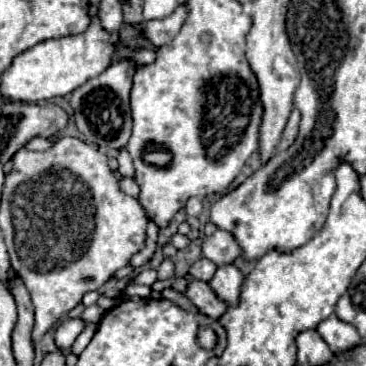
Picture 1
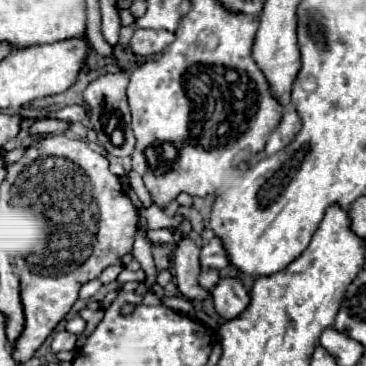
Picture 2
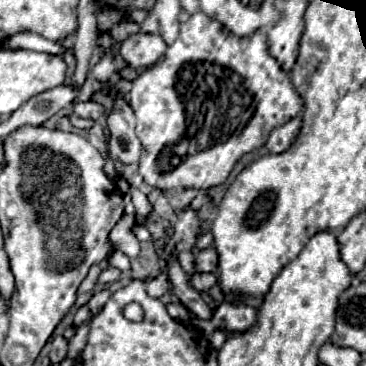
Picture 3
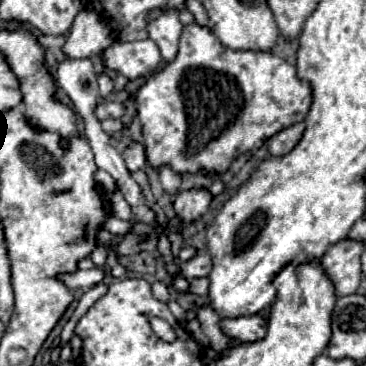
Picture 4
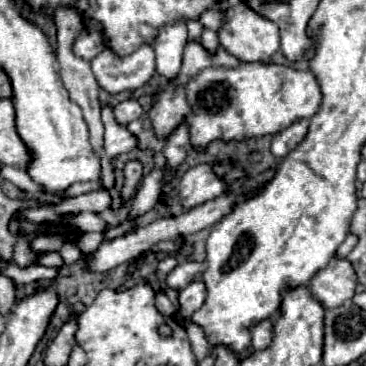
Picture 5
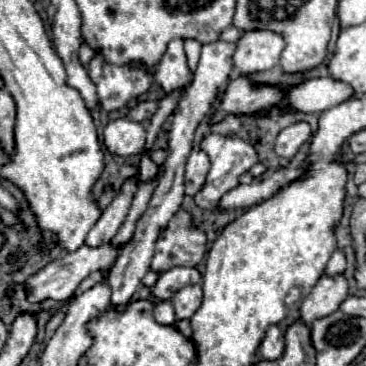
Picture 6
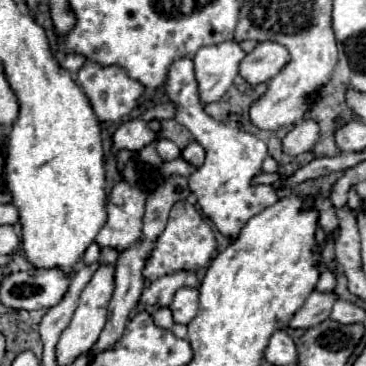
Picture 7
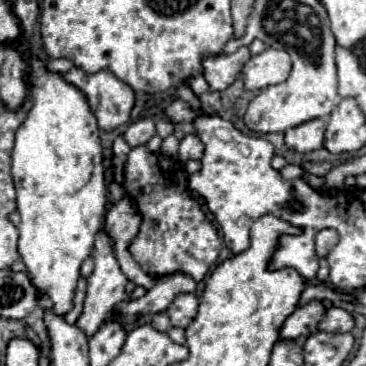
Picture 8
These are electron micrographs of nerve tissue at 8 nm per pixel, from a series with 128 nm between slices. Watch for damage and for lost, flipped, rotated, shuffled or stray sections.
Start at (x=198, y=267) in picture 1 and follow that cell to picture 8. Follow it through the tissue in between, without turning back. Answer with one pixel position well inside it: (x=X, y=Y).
(x=183, y=311)

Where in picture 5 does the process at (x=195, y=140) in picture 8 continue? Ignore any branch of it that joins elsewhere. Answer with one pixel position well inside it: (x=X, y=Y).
(x=199, y=184)

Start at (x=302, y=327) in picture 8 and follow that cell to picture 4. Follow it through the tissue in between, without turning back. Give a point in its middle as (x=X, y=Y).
(x=341, y=264)

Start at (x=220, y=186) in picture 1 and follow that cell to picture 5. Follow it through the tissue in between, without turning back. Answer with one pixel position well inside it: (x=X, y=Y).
(x=221, y=98)

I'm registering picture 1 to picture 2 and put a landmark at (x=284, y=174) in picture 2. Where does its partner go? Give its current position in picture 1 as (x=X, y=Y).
(x=284, y=174)

